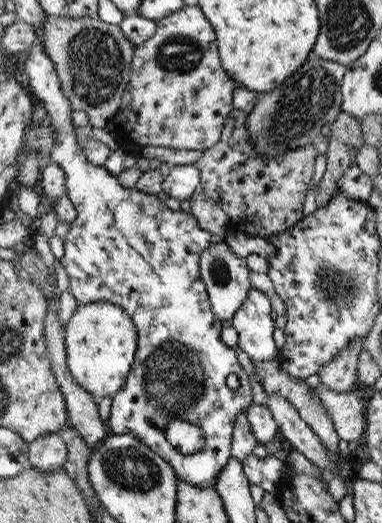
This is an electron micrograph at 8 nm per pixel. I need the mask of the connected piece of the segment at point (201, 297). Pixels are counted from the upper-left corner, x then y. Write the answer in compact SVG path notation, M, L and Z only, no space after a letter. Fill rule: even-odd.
M39 36L38 43L31 50L32 52L28 60L26 60L25 71L29 74L29 83L32 87L32 93L38 100L45 104L45 108L49 112L48 117L52 119L52 128L54 129L54 135L56 135L54 136L54 141L58 143L58 146L54 149L52 162L59 164L62 168L64 168L64 170L66 170L68 194L70 199L74 200L74 203L79 211L79 216L76 218L76 222L72 223L71 230L66 237L65 256L60 260L69 274L71 291L76 297L79 306L96 302L112 302L125 307L126 310L134 316L134 322L137 323L138 330L140 330L141 338L137 359L135 360L135 365L130 378L128 378L127 385L114 398L111 417L108 422L110 424L110 430L112 433L118 435L136 435L140 440L142 440L142 442L148 444L150 447L153 447L154 451L160 453L163 458L169 460L169 462L173 464L174 468L176 468L179 477L184 479L186 483L192 483L194 487L216 486L217 478L220 477L221 471L228 462L232 461L233 431L237 415L242 413L242 410L247 410L253 405L253 395L252 387L249 383L247 374L237 360L236 351L234 351L235 347L228 346L222 338L220 338L224 325L212 309L212 304L209 302L208 288L205 286L205 282L201 278L201 255L202 252L208 249L210 241L213 238L212 233L210 231L206 231L205 228L202 228L201 225L198 224L197 217L192 215L190 211L174 211L170 209L164 201L160 201L158 195L156 194L147 194L144 196L148 199L148 205L144 205L144 215L142 215L142 213L138 213L138 211L142 211L142 209L140 209L140 205L136 203L134 195L139 193L139 190L137 188L127 188L121 183L119 176L110 173L108 169L102 166L92 163L85 151L85 146L83 145L82 147L82 143L80 143L80 135L78 135L78 131L76 131L74 117L72 117L72 113L74 113L72 102L68 99L66 92L62 87L62 76L58 73L57 63L54 62L54 59L50 56L50 52L46 50L46 44L44 43L44 38L42 38L42 36ZM230 374L238 376L238 379L240 380L240 387L238 387L238 389L230 389L230 387L228 387L227 377ZM171 417L178 417L179 419L190 421L193 425L200 427L204 432L205 437L204 448L202 448L202 450L200 450L197 454L184 455L177 447L174 447L174 445L170 443L170 440L168 440L167 433L167 423L169 423L169 419L171 419Z

